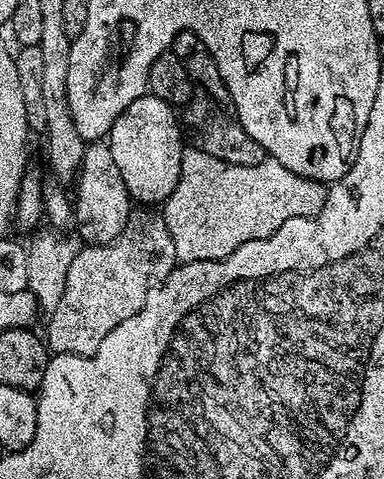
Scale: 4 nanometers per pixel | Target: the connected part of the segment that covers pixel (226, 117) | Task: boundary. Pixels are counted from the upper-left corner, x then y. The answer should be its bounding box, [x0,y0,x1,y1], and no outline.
[182,49,266,166]

